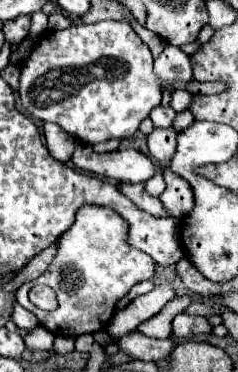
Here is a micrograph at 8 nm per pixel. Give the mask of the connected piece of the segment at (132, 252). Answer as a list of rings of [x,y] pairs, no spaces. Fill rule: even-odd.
[[[83,205],[77,211],[75,223],[57,241],[57,253],[47,271],[17,291],[17,303],[29,309],[39,323],[55,335],[79,337],[105,329],[115,313],[115,303],[125,297],[133,285],[151,279],[155,273],[153,259],[127,243],[127,231],[127,221],[113,209]],[[35,283],[55,289],[59,309],[41,311],[29,303],[27,295]]]

